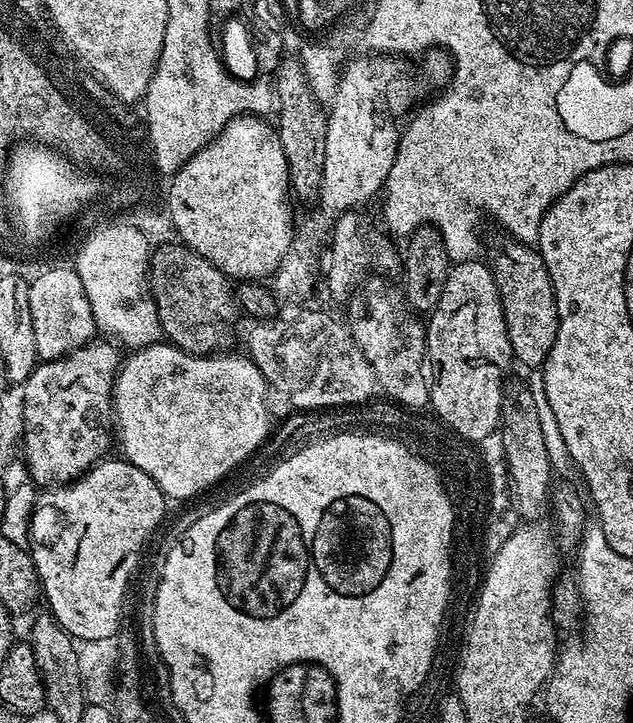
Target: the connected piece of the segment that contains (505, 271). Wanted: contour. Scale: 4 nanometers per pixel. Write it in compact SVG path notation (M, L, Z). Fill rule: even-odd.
M508 242L496 256L492 277L496 279L498 286L506 334L510 338L515 363L525 364L524 368L528 370L539 369L546 362L554 346L560 321L546 262L535 247L519 242Z

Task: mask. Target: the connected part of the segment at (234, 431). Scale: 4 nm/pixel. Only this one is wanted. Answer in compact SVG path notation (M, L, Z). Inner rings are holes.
M157 342L155 344L145 344L144 347L135 349L131 353L133 356L123 361L119 372L116 374L114 385L114 424L118 429L118 444L124 447L123 459L128 463L138 466L164 491L165 497L176 500L188 500L191 496L196 496L199 492L207 490L211 484L216 484L231 468L239 466L243 460L247 461L254 452L257 451L268 440L270 427L268 428L268 392L270 385L265 380L264 375L258 370L258 366L247 355L224 356L228 354L209 354L207 356L195 356L193 352L183 352L171 342Z

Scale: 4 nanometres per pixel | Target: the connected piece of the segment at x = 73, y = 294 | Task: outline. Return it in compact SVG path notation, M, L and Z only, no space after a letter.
M57 266L52 272L46 272L40 278L32 280L28 300L31 327L34 328L36 350L41 361L60 359L95 337L95 316L75 269Z

